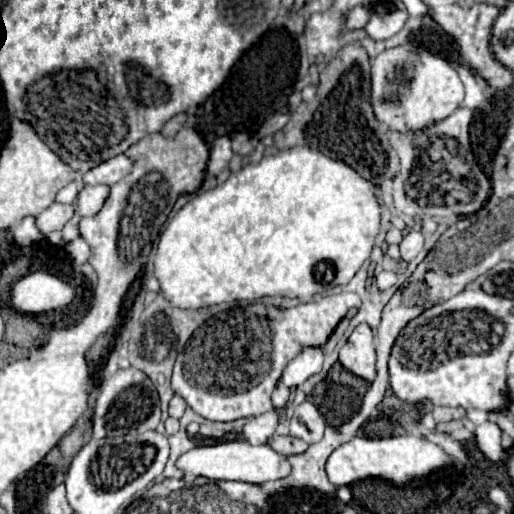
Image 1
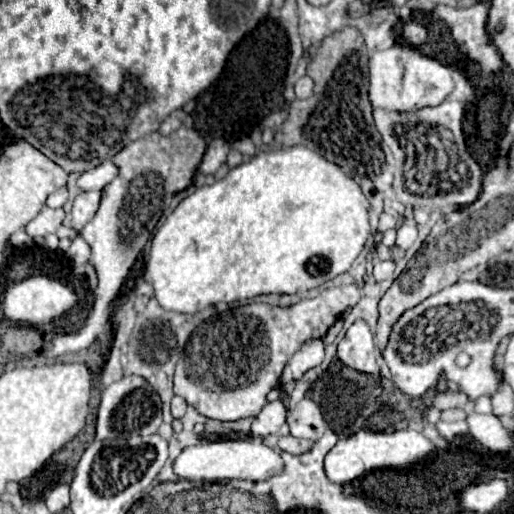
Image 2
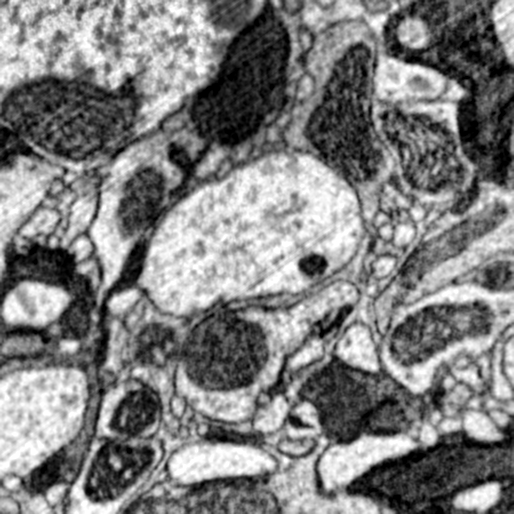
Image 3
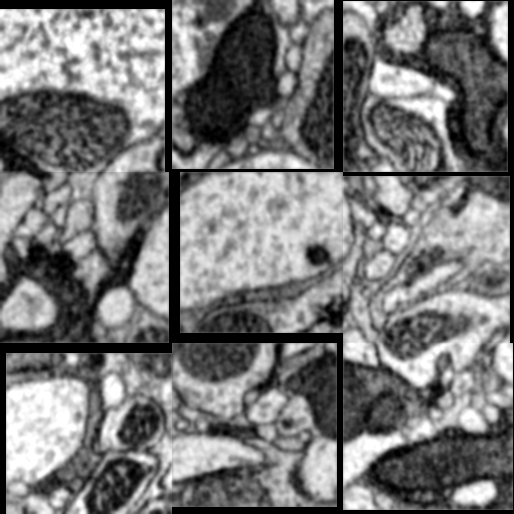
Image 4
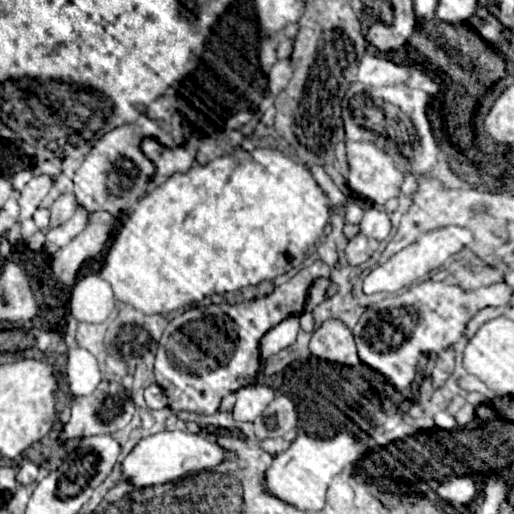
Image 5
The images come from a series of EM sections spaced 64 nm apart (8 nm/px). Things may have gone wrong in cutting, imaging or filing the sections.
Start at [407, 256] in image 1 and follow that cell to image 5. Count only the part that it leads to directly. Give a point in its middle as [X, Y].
[376, 224]

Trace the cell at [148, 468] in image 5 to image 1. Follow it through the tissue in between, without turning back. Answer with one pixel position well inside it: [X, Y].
[224, 462]

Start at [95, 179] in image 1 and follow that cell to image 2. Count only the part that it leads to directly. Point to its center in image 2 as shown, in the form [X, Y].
[97, 179]

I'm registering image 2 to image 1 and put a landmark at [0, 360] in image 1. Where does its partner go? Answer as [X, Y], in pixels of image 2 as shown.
[1, 365]

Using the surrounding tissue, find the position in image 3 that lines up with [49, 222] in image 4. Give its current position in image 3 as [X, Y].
[52, 222]

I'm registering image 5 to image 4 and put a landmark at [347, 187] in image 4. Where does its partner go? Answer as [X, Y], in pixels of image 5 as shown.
[330, 175]

